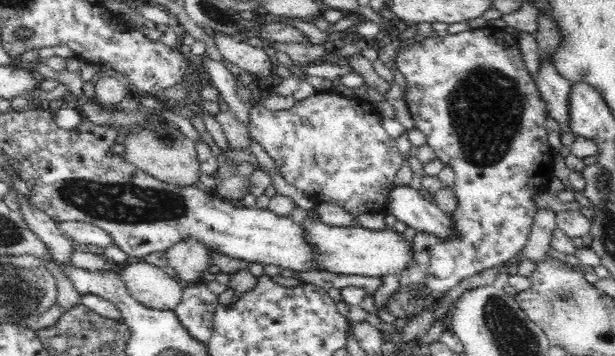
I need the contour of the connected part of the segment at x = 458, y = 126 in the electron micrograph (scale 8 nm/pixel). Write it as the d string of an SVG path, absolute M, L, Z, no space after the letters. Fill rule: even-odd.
M491 23L486 27L466 30L458 34L445 33L441 36L434 34L418 43L413 43L408 47L401 48L395 60L396 66L407 81L406 103L409 104L409 110L411 110L410 115L414 120L414 126L425 134L426 144L434 150L435 156L439 158L441 162L444 162L444 164L451 166L454 170L455 180L452 191L457 199L455 210L450 215L454 231L448 239L439 239L439 237L433 235L433 233L415 233L410 249L412 257L399 274L399 288L397 288L395 294L393 294L387 302L387 310L389 313L391 313L393 317L401 319L413 318L413 316L429 310L433 304L437 304L449 290L457 286L462 280L474 276L477 272L485 270L485 268L493 268L493 266L505 264L505 262L509 262L513 256L521 254L521 250L523 250L525 244L527 244L527 238L529 238L529 232L531 232L531 226L533 226L533 220L538 211L537 205L533 203L533 198L535 198L537 194L546 191L549 180L553 177L555 152L549 145L547 128L545 127L545 120L547 120L547 116L549 116L547 103L545 103L545 100L543 100L541 96L541 92L536 84L536 79L531 76L527 66L525 66L518 37L507 32L503 24Z

